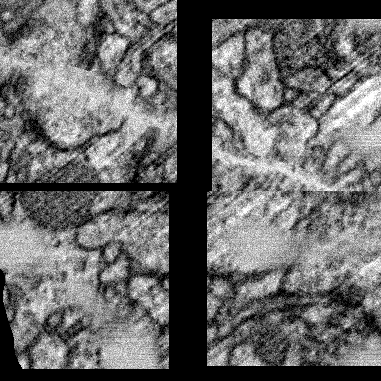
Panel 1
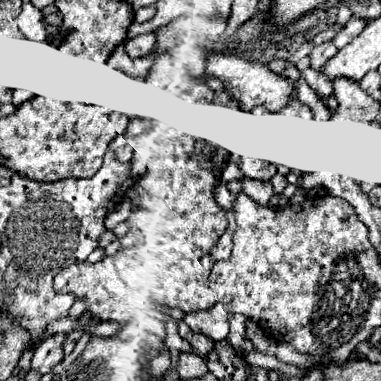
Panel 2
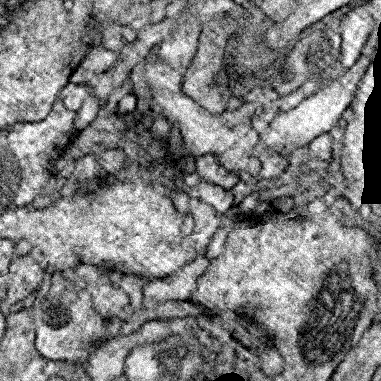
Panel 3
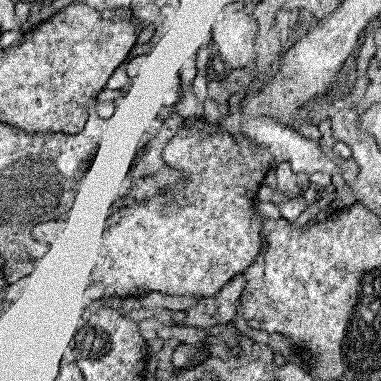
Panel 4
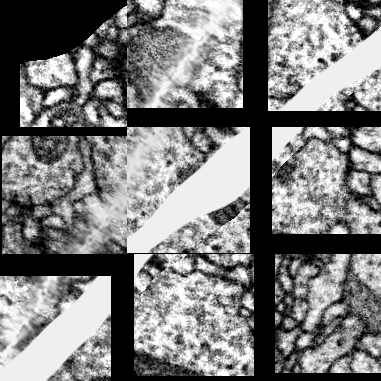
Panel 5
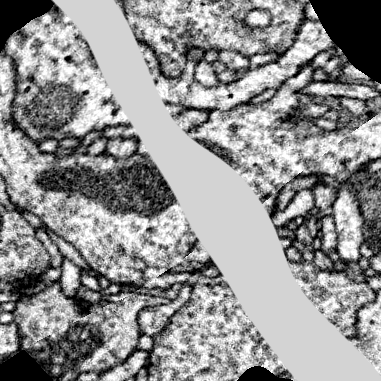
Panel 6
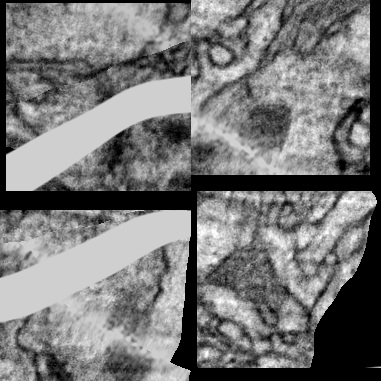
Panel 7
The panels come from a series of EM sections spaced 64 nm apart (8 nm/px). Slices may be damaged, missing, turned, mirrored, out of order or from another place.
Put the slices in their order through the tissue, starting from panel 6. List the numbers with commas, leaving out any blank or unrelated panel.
6, 7, 5, 4, 2, 3, 1

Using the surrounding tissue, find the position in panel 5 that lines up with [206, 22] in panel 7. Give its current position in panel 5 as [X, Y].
[367, 89]

